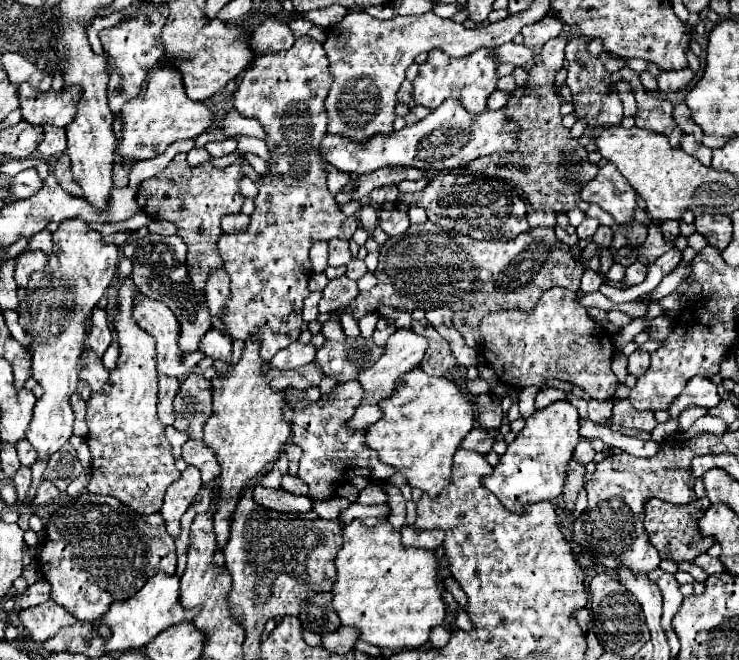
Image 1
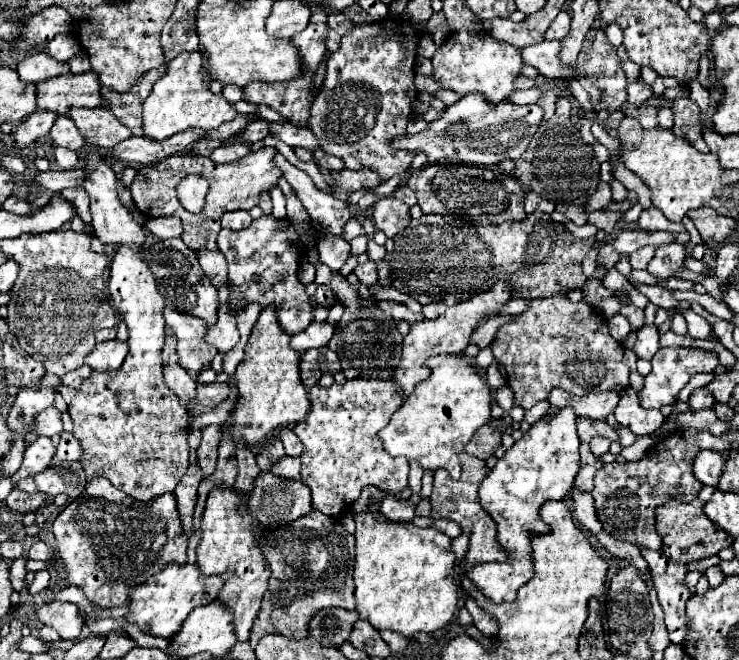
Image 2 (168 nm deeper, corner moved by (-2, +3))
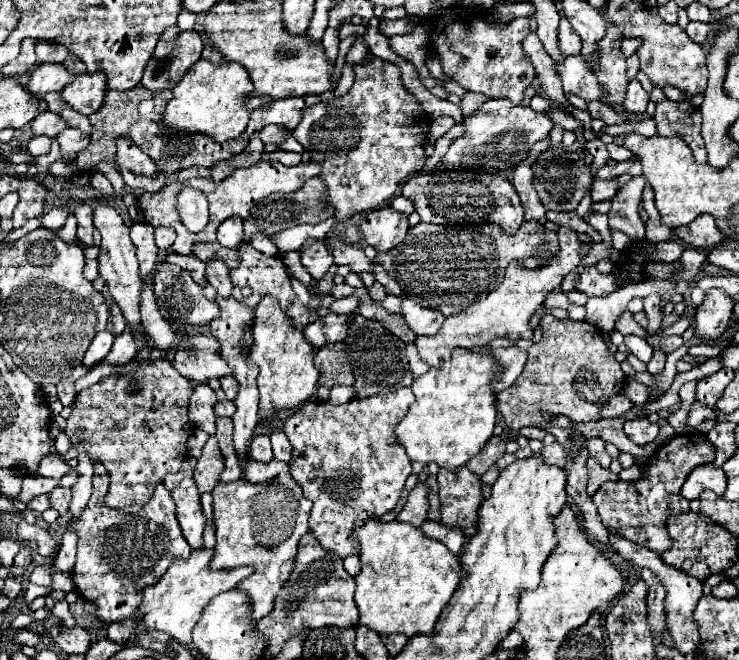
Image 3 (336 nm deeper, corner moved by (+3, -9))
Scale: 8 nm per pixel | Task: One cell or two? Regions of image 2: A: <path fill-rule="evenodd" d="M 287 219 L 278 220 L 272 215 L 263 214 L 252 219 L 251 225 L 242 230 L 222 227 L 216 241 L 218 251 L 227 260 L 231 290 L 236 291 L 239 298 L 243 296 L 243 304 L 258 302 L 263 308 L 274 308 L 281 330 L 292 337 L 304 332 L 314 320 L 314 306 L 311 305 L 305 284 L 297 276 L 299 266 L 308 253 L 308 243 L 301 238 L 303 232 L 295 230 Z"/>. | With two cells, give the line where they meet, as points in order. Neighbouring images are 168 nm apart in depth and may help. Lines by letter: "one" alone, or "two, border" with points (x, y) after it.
A: one

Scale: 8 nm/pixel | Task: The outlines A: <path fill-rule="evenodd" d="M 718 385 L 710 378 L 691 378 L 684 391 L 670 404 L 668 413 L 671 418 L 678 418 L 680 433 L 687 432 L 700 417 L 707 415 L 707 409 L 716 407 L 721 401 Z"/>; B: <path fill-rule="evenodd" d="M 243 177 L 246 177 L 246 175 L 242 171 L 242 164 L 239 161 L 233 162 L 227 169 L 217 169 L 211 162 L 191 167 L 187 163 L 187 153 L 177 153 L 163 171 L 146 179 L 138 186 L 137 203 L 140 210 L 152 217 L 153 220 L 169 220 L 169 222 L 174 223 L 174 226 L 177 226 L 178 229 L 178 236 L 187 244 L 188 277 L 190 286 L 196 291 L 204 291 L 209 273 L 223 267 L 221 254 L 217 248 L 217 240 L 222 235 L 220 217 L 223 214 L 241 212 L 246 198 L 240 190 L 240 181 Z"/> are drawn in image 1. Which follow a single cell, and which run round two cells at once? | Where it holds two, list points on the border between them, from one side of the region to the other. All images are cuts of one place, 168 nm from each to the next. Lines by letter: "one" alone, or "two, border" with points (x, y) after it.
A: two, border (707, 408), (690, 405), (678, 418)
B: one

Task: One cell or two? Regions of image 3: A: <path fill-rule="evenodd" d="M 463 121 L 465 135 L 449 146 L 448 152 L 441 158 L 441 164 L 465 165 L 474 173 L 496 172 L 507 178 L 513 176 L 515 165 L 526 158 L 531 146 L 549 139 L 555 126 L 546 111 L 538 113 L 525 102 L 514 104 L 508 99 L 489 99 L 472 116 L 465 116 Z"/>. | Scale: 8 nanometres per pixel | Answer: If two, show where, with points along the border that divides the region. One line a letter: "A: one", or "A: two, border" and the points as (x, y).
A: one

